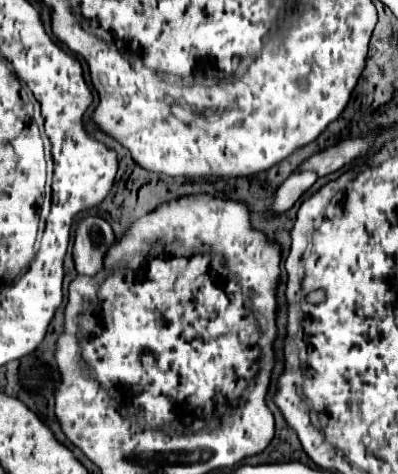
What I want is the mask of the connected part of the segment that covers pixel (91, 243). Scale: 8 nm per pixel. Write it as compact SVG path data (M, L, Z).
M87 217L79 221L73 245L77 273L93 277L99 271L103 271L103 259L113 243L115 243L113 229L101 217Z

